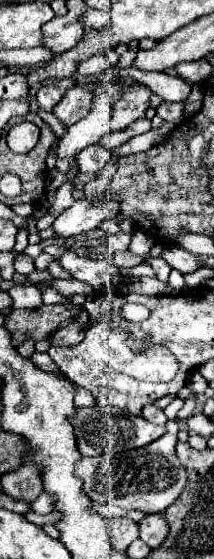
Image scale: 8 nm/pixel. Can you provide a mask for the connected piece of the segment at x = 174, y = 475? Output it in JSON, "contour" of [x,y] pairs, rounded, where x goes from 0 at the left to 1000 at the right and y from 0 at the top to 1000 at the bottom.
{"contour":[[[790,751],[771,762],[780,773],[743,787],[650,805],[593,805],[565,812],[472,812],[444,819],[360,823],[350,852],[388,855],[388,877],[407,880],[416,894],[444,902],[509,898],[584,912],[659,912],[678,919],[780,912],[864,877],[874,848],[818,812],[836,762],[818,751]]]}

